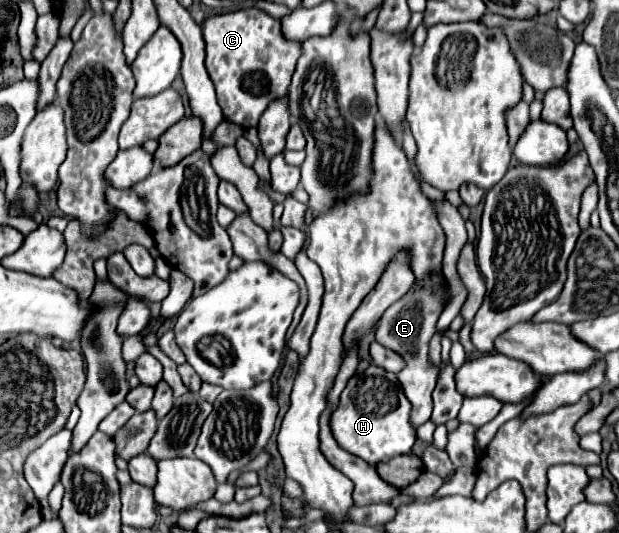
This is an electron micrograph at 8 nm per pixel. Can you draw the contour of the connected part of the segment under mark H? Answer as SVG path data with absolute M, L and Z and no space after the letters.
M370 366L362 376L350 378L340 396L340 406L332 416L332 434L338 444L354 456L376 466L394 456L408 454L416 442L416 426L410 422L412 404L404 396L404 390L396 374Z

